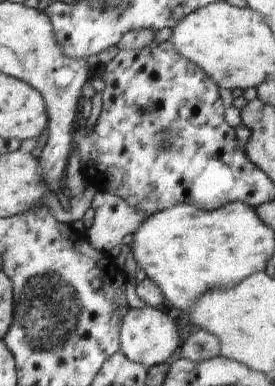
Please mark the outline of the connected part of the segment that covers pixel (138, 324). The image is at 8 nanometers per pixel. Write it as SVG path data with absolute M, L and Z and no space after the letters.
M146 305L140 309L132 309L123 319L119 349L132 361L145 365L146 369L158 363L164 363L178 349L176 325L164 311L155 307Z

